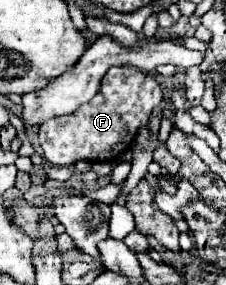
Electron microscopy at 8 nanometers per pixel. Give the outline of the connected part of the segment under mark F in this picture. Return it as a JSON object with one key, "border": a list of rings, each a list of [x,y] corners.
{"border":[[[118,66],[118,68],[110,68],[106,72],[106,76],[102,78],[100,90],[98,94],[82,104],[76,112],[68,114],[68,116],[58,116],[58,118],[50,118],[40,126],[40,146],[44,150],[44,158],[56,166],[72,166],[78,160],[90,160],[90,162],[112,162],[118,160],[134,142],[140,126],[146,126],[150,120],[152,110],[162,102],[162,88],[158,84],[158,80],[152,74],[140,72],[134,66]]]}

